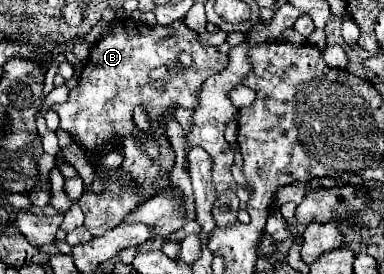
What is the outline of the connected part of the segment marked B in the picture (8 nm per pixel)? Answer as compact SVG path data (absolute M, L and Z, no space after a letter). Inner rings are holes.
M130 18L116 20L108 26L108 32L92 46L88 62L78 78L78 84L70 90L68 102L52 106L52 110L60 116L60 126L74 138L74 142L78 146L82 146L88 154L98 156L98 154L110 152L116 146L118 138L122 140L124 136L130 136L136 130L136 124L132 120L132 112L136 106L142 106L144 112L148 112L148 116L152 116L152 124L156 124L156 132L166 134L166 126L168 126L168 120L174 118L174 110L176 108L196 110L202 82L208 76L222 72L226 66L228 66L228 54L220 54L216 46L202 46L200 34L196 30L188 28L182 20L176 20L168 26L158 26L158 24L148 26L144 22L134 22ZM184 52L192 56L192 66L176 70L176 66L180 64L178 56ZM160 66L170 66L172 72L170 72L168 80L152 80L150 78L150 72Z

